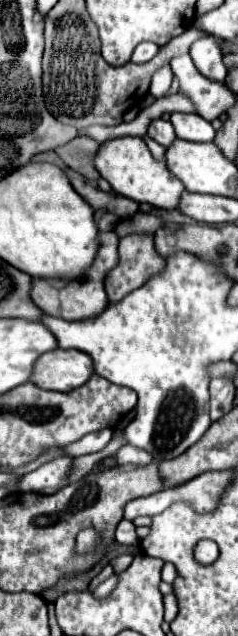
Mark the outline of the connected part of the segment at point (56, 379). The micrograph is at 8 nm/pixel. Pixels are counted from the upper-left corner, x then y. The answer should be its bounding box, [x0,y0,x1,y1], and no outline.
[31,348,93,392]

